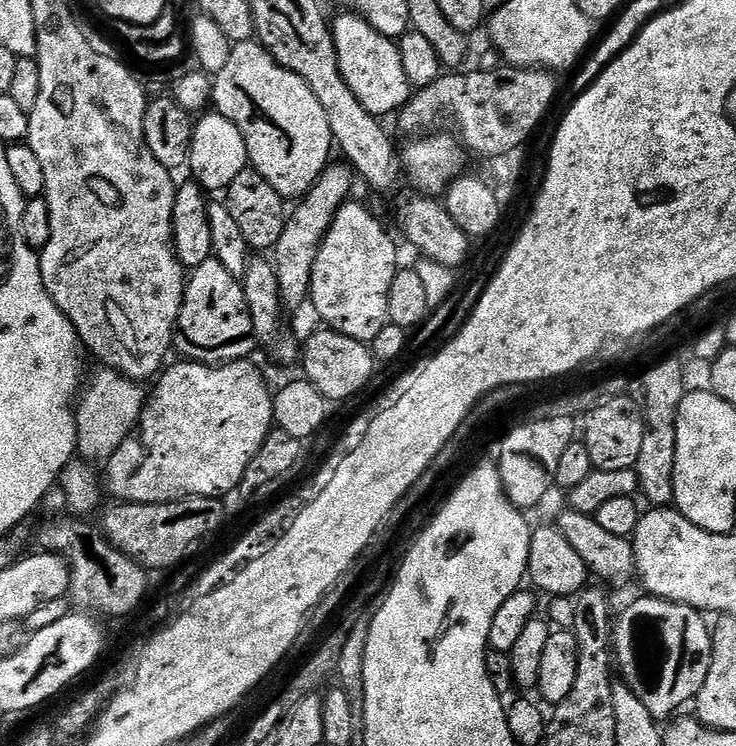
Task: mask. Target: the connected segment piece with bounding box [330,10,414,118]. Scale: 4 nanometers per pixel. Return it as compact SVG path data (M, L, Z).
M345 11L345 16L331 21L332 41L336 47L338 66L342 72L342 78L346 80L346 86L354 90L354 98L366 106L366 110L374 117L385 118L391 114L399 113L400 109L413 95L413 88L406 78L406 70L402 70L402 56L400 45L396 40L386 38L370 26L355 12Z

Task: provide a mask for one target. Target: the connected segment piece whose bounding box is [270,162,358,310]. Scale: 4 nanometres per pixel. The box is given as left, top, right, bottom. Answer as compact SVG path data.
M329 162L322 170L322 174L314 182L314 186L299 201L296 209L291 209L290 218L285 219L282 238L278 238L276 247L270 259L276 265L276 277L280 287L280 298L285 309L300 308L310 296L312 286L312 271L318 256L320 243L324 240L328 227L332 225L340 207L349 203L352 183L358 177L351 164L347 162Z

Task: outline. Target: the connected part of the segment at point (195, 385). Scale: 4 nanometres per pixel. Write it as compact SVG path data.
M251 359L235 360L229 364L217 364L215 366L195 362L179 363L174 365L173 368L171 366L165 367L159 373L158 379L155 381L155 384L157 383L156 389L153 392L151 389L144 406L144 412L140 415L138 425L140 440L133 439L131 442L125 442L106 461L108 473L103 473L102 480L106 485L107 495L109 497L112 495L111 499L113 501L126 504L169 504L171 500L179 500L185 496L214 496L220 498L225 495L223 492L235 493L239 489L240 479L246 474L246 466L250 466L250 458L254 458L254 454L258 454L258 446L262 446L262 442L274 427L274 417L272 415L273 393L271 391L268 393L268 388L264 385L263 374L252 365L253 361Z

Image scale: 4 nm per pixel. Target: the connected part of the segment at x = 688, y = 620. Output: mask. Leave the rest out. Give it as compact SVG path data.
M643 598L636 600L614 624L614 660L622 679L638 694L646 710L657 718L671 717L683 704L691 705L706 682L712 662L712 632L710 624L696 609L669 600Z

